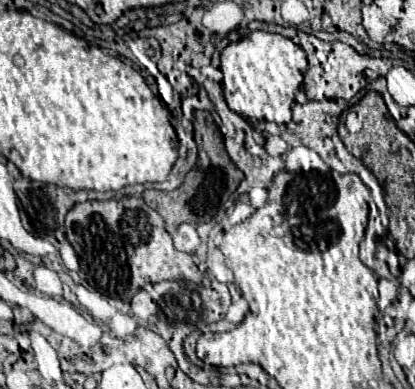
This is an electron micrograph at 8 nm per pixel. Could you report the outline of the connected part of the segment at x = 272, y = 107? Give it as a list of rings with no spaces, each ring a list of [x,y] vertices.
[[[252,31],[248,37],[236,43],[230,43],[220,55],[220,71],[224,73],[222,89],[224,89],[228,107],[242,117],[256,117],[257,120],[274,122],[278,125],[290,123],[292,119],[290,107],[294,103],[296,91],[302,85],[306,69],[308,69],[308,61],[306,61],[304,49],[292,43],[288,37],[278,33],[268,33],[268,31]]]

